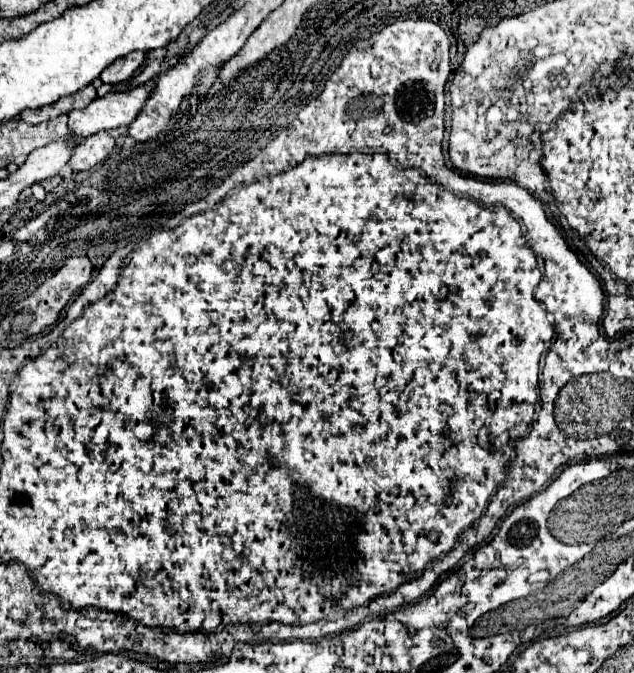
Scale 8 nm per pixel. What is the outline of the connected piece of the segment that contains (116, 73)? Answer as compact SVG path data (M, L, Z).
M130 53L126 57L114 61L112 65L108 65L100 73L100 79L102 79L102 83L110 83L110 85L128 81L134 75L134 71L142 65L142 61L144 61L144 53Z

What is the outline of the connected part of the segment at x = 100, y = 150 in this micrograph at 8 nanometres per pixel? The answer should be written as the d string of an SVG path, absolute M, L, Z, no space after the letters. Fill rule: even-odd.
M96 133L94 137L86 137L76 149L70 159L74 171L86 171L102 161L114 149L114 137L106 133Z

